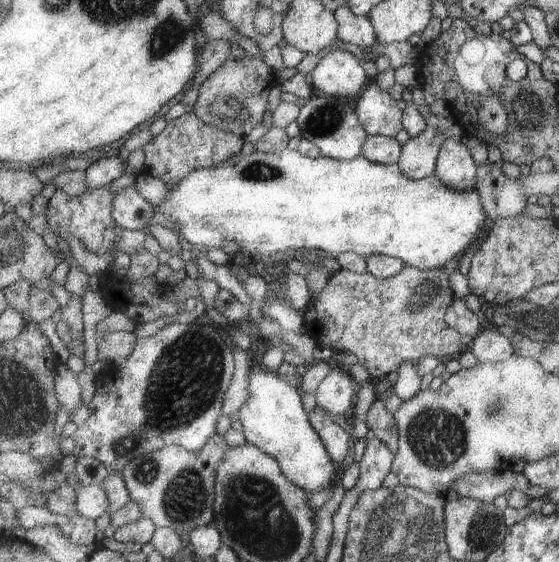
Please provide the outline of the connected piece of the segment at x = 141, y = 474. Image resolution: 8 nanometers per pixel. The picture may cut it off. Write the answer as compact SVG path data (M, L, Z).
M215 434L197 453L173 445L134 457L121 474L132 500L139 502L143 518L151 519L158 528L171 528L179 535L187 535L214 521L217 469L231 448L224 435Z

